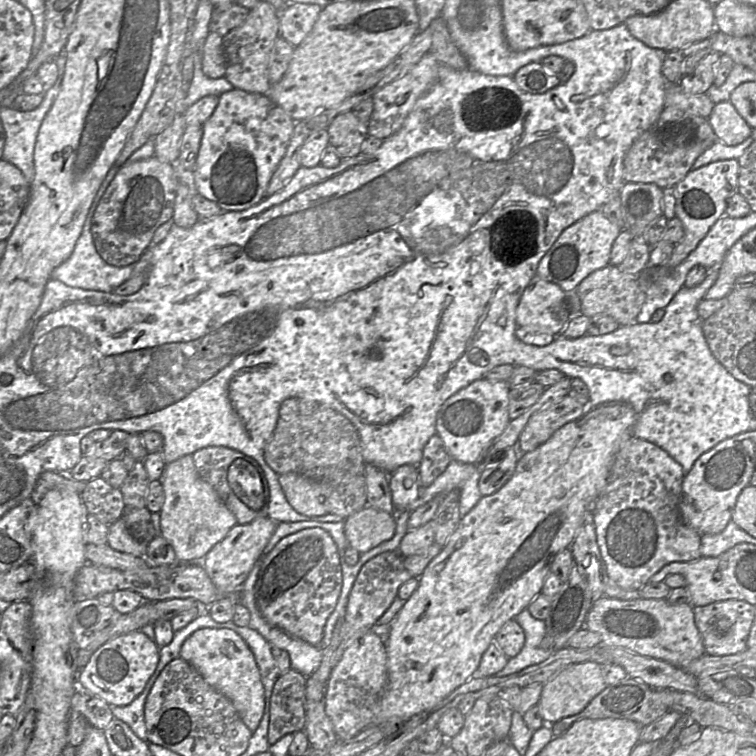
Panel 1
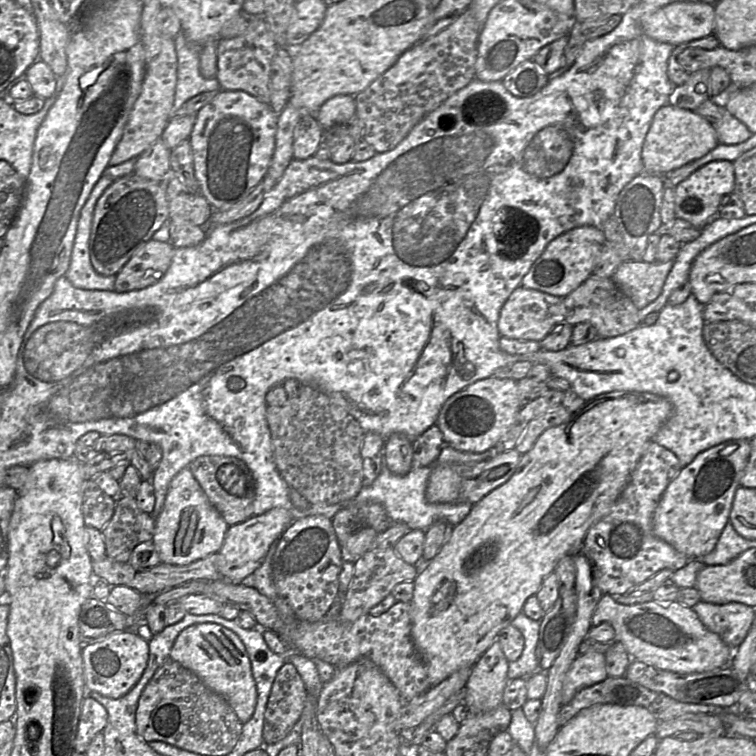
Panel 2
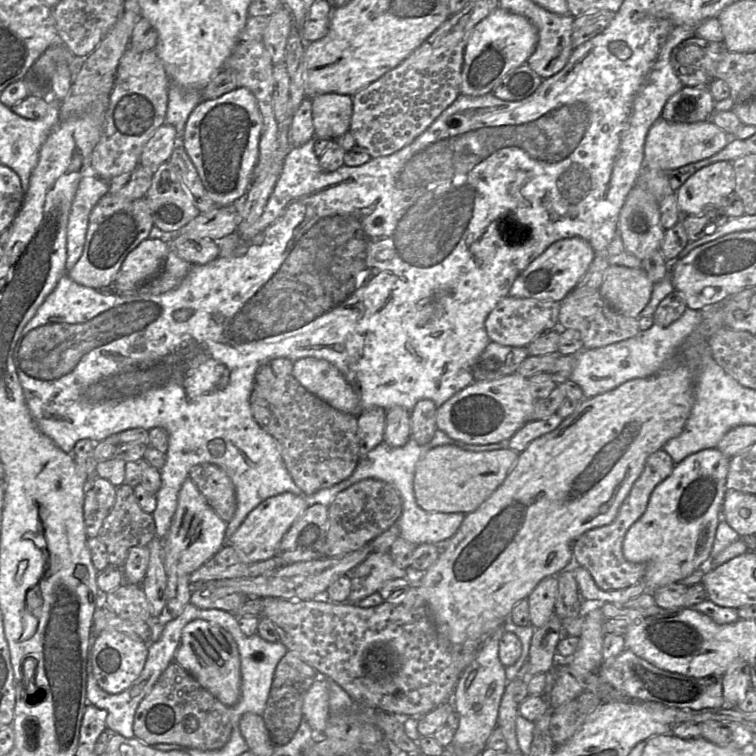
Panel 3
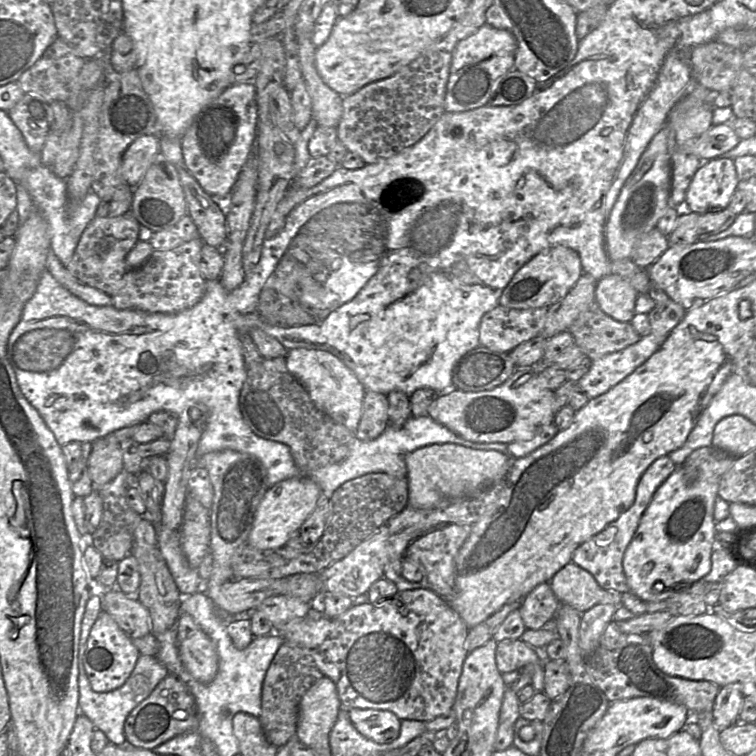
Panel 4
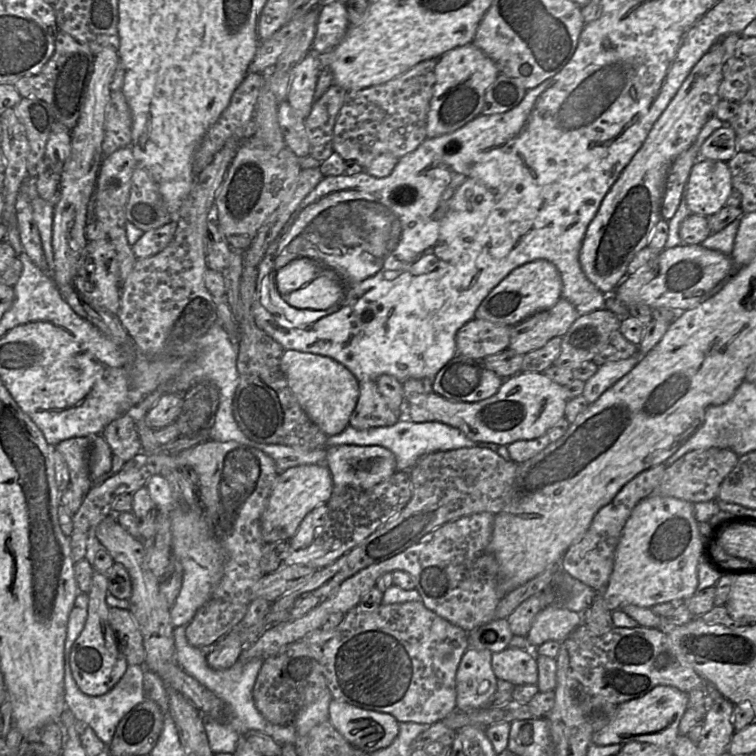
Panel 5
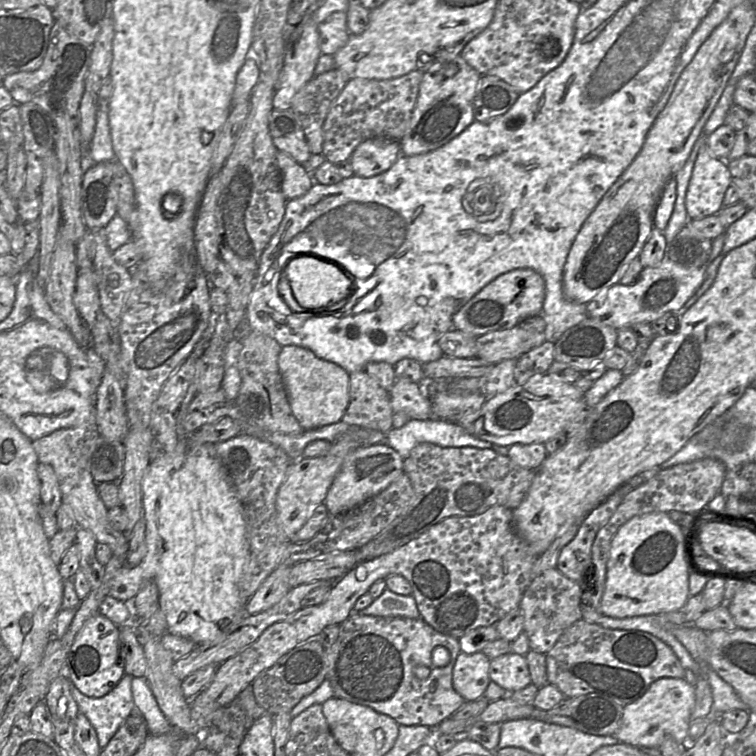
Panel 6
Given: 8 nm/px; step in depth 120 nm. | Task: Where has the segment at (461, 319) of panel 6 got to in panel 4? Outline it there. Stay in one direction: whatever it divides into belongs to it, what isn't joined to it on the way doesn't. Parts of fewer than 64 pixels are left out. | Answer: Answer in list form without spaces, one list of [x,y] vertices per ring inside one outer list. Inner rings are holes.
[[[564,245],[549,248],[530,259],[511,278],[499,299],[499,305],[510,309],[536,309],[549,307],[557,303],[571,290],[583,274],[579,254]]]

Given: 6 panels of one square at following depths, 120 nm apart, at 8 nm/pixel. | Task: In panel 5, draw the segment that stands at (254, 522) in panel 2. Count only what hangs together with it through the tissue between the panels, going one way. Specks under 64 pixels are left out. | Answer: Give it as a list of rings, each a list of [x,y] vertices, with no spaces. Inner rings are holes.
[[[300,465],[280,474],[261,517],[261,533],[265,543],[281,543],[294,536],[302,520],[314,508],[326,504],[333,492],[331,473],[326,465]]]

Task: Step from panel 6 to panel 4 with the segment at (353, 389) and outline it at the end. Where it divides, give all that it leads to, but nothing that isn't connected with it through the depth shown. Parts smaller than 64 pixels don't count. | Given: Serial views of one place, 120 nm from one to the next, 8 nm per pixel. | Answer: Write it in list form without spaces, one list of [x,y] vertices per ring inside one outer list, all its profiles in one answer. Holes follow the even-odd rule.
[[[366,391],[362,414],[355,435],[358,439],[368,441],[380,436],[389,425],[387,396],[373,391]]]

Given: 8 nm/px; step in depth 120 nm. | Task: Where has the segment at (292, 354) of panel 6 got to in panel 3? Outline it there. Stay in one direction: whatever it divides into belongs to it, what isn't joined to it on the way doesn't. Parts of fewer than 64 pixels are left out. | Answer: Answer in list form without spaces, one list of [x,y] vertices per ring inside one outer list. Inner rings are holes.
[[[304,357],[293,362],[292,375],[310,393],[336,410],[359,416],[362,411],[360,397],[343,374],[330,362],[314,357]]]

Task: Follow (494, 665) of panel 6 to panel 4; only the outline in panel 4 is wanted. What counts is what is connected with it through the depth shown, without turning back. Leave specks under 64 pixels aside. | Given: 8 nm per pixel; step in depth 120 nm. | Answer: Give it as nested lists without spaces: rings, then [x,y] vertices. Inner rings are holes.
[[[505,639],[497,644],[496,665],[503,673],[533,667],[532,686],[536,692],[544,691],[544,657],[541,650],[536,650],[521,639]]]

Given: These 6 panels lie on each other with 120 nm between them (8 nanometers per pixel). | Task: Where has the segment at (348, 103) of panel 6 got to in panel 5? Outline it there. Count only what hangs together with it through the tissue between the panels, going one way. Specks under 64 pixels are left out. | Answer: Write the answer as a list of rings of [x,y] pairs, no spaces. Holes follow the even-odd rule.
[[[438,59],[425,60],[384,84],[347,91],[333,128],[333,151],[338,153],[344,160],[356,161],[364,169],[380,154],[388,153],[400,159],[416,149],[427,138],[427,114],[435,83],[437,62]]]

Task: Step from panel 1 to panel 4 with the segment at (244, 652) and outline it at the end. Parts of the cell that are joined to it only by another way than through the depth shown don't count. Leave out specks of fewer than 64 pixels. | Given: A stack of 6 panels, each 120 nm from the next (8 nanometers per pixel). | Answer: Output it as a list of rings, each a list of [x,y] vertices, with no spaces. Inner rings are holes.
[[[180,614],[176,630],[178,653],[184,668],[200,683],[210,683],[219,666],[215,644],[188,614]]]

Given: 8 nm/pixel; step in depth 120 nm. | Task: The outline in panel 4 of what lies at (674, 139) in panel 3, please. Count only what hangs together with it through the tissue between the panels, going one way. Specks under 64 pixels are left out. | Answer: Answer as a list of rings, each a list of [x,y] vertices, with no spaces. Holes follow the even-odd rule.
[[[729,124],[712,125],[696,141],[692,153],[699,159],[714,159],[733,149],[739,137]]]

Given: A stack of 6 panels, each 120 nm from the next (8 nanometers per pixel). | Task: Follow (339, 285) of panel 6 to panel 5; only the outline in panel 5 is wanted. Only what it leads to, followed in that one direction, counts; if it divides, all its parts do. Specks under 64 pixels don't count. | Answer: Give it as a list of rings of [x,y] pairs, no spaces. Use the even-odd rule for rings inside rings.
[[[297,258],[282,267],[276,275],[276,288],[281,295],[298,290],[319,276],[332,276],[311,258]]]

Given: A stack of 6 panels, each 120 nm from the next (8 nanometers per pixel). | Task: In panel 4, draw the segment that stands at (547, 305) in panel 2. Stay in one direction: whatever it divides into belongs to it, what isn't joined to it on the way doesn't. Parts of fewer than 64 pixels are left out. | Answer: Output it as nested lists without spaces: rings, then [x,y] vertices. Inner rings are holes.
[[[498,305],[481,318],[479,324],[480,345],[496,352],[511,352],[521,343],[540,335],[546,321],[547,308],[510,309]]]

